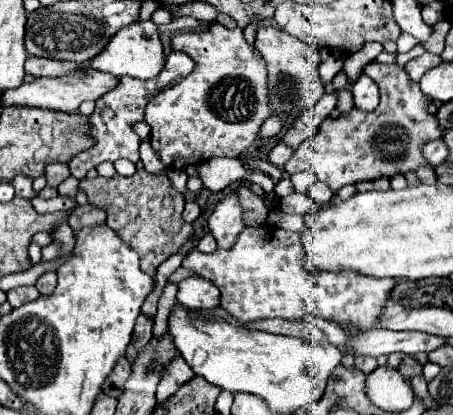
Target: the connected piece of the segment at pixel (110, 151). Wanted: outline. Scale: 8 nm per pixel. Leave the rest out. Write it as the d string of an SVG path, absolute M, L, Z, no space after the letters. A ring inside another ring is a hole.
M170 53L166 59L164 69L160 71L158 77L148 79L148 81L140 81L134 77L122 77L118 81L118 85L110 91L104 93L98 101L96 101L96 109L94 113L88 117L90 121L90 139L94 141L94 147L80 151L78 155L74 155L66 165L70 169L70 175L76 179L86 179L86 173L94 167L98 167L104 161L118 161L118 159L130 159L132 163L138 163L138 145L140 145L140 137L132 131L132 123L142 121L144 115L144 107L148 103L148 99L162 91L164 87L172 85L174 81L178 81L180 77L186 77L190 71L194 69L194 61L190 57L186 57L184 53Z

